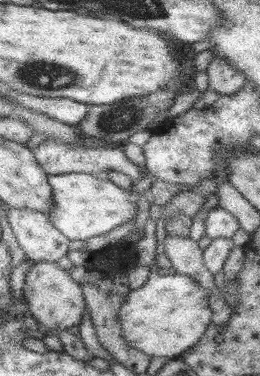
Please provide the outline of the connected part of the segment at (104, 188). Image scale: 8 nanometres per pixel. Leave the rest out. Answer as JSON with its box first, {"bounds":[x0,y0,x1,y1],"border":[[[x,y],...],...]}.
{"bounds":[47,173,138,241],"border":[[[88,173],[48,174],[54,205],[47,215],[50,222],[70,240],[86,241],[90,237],[107,234],[136,217],[138,195],[129,188],[125,191],[109,178]]]}

